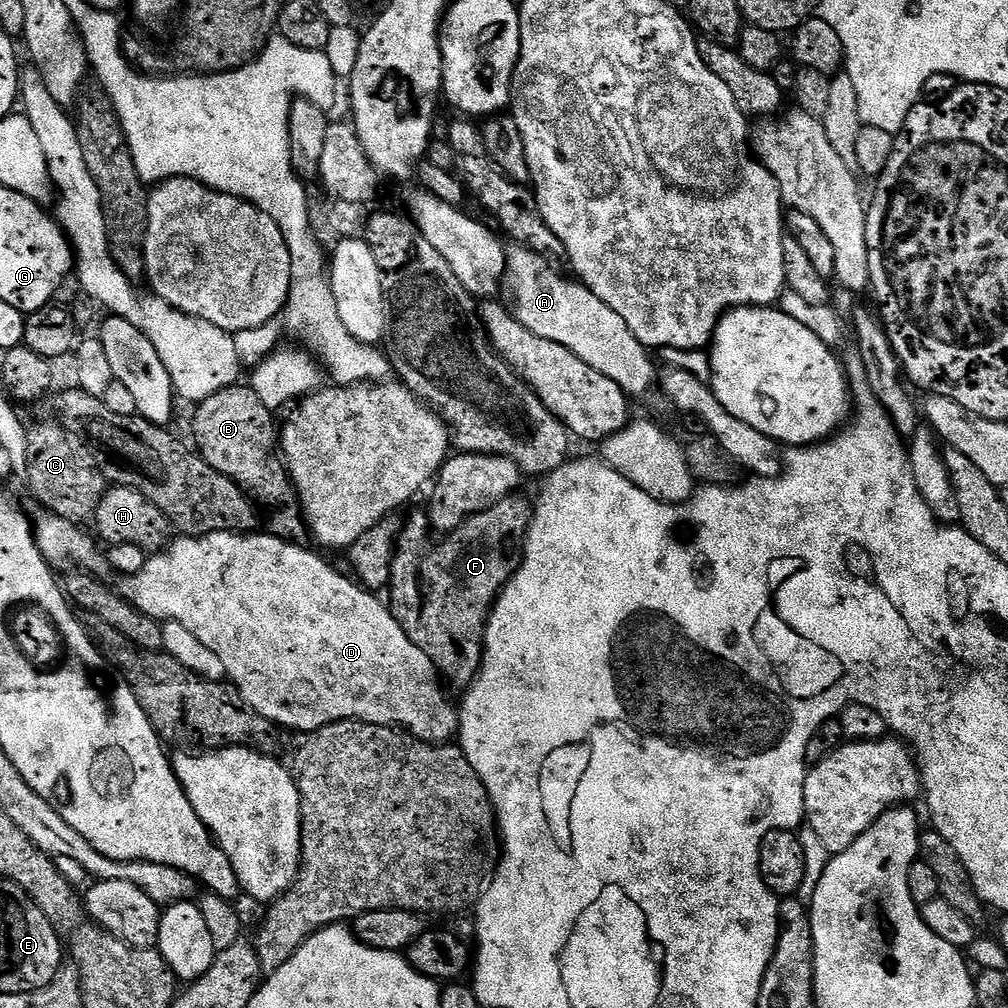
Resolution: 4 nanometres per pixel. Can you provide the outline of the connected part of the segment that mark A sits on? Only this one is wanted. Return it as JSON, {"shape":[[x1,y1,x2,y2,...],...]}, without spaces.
{"shape":[[512,246,507,249,506,263,504,265,503,283,506,285,506,292,512,295,511,311,516,320,530,330,530,334,538,334,538,338,547,338,549,342,558,342,558,346,566,346,570,354,578,354,586,366,594,366,598,374,606,374,629,397,636,398,643,392,648,392,652,388,652,383,656,380,656,368,652,365,649,349,644,347,634,334,630,334,630,326,620,317,615,310,610,310,598,294,594,294,589,288,580,283,579,279,571,278,567,280,558,269,552,268,553,261,547,256,541,256,539,252,531,252,528,248]]}

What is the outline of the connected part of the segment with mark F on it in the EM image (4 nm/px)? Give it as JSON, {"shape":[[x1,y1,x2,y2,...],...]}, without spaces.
{"shape":[[513,494,502,498,494,506,474,514,462,522,453,532,443,537,441,544,432,544,428,537,430,521,427,511,416,512,404,520,400,541,396,543,396,553,392,559,392,579,386,589,386,600,394,618,402,630,434,662,437,672,449,685,467,689,471,684,484,658,484,628,497,596,508,580,520,568,520,557,524,555,524,538,532,521,533,505]]}

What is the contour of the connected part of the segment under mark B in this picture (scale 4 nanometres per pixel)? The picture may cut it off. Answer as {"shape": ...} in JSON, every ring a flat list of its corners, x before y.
{"shape":[[250,386,240,387,218,390,218,394,210,394,210,398,195,405,196,417,192,420,192,436,196,439,195,451,207,464,214,466,218,474,226,474,226,478,233,480,252,497,262,509,263,515,264,512,268,515,267,531,271,535,293,542,307,541,310,533,307,524,304,523,304,511,296,493,296,486,289,478,288,470,278,451,278,420,276,424,274,412,267,408,266,403,258,398,258,394]]}

